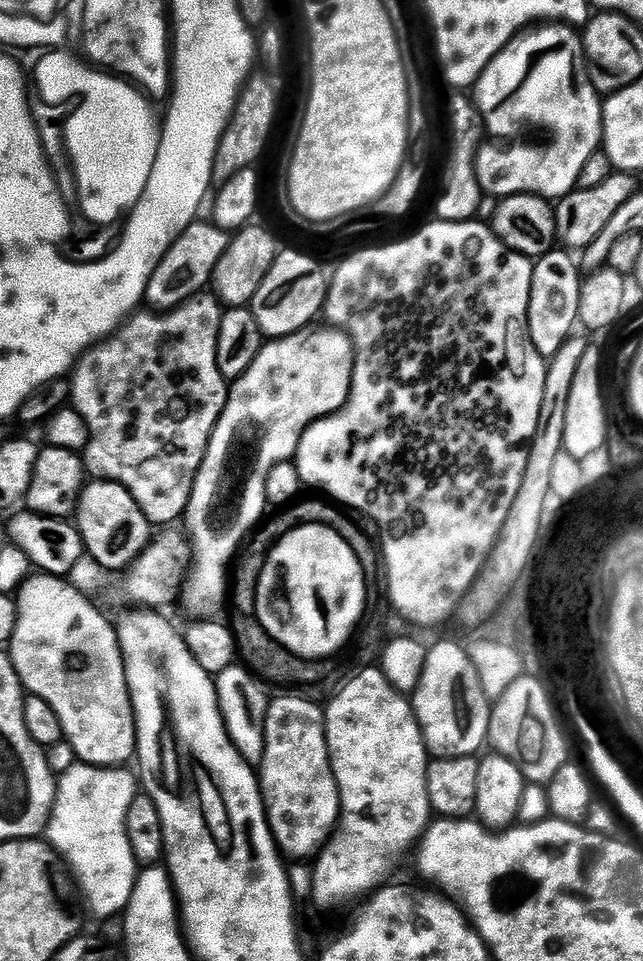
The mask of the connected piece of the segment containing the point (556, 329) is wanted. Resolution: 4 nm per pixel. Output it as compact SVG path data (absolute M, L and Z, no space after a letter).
M553 250L532 265L532 285L528 302L528 333L538 354L550 358L573 335L580 319L580 286L582 275L564 250Z

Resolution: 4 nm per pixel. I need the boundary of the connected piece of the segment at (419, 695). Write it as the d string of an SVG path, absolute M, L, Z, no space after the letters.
M440 640L428 648L428 657L420 685L411 693L410 703L416 711L416 721L424 735L424 744L433 757L445 760L459 756L476 756L488 739L488 722L492 717L490 697L484 692L478 670L474 666L469 649L452 640Z

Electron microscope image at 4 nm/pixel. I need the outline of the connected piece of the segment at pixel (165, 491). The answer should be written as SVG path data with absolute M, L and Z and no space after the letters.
M197 294L184 304L169 307L169 312L164 312L161 316L155 316L154 313L143 312L143 310L137 311L123 321L111 336L83 353L77 359L70 373L70 400L111 400L112 402L112 404L108 404L108 412L104 412L104 424L100 424L100 420L96 420L96 428L88 431L88 441L92 443L92 452L83 449L82 459L85 469L93 477L112 480L115 484L123 486L132 495L134 502L140 507L149 524L153 526L172 524L175 520L177 523L183 517L184 509L188 504L189 491L193 485L193 476L199 470L200 462L203 459L200 455L200 448L205 451L208 448L204 442L204 436L209 439L212 437L212 433L208 431L208 424L214 424L212 420L219 422L220 417L216 412L222 415L228 398L229 385L226 383L226 377L218 370L216 361L216 335L220 332L222 305L215 295L204 295Z

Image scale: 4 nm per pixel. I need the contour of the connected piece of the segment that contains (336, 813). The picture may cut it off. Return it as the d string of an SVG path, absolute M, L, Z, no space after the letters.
M280 696L271 701L268 706L268 713L264 716L264 753L258 765L258 779L260 781L260 794L264 797L264 813L268 815L268 825L272 836L276 839L276 847L280 849L285 857L293 856L296 862L304 862L304 859L315 857L320 849L332 838L336 831L336 825L340 819L340 791L338 782L332 773L332 764L328 761L328 739L326 738L326 726L324 725L325 709L320 708L312 700L304 696Z

